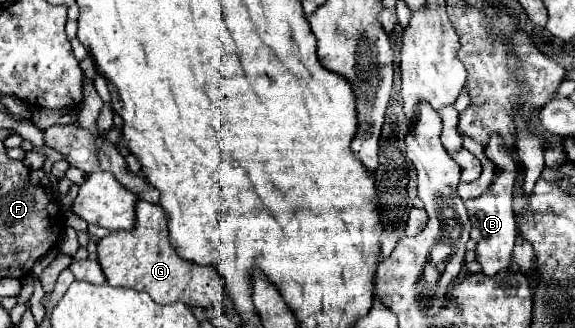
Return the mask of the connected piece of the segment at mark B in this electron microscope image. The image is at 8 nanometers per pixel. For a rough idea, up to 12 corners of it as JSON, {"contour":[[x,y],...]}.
{"contour":[[501,137],[485,155],[501,171],[467,201],[477,261],[509,269],[517,241],[511,209],[517,165]]}

